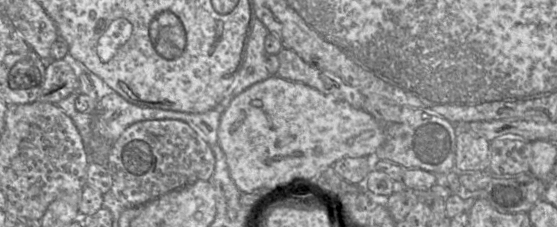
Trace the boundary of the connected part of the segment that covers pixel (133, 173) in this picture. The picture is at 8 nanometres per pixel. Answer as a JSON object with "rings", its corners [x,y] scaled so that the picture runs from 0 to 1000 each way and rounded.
{"rings":[[[309,524],[260,529],[230,555],[201,643],[194,736],[203,780],[197,850],[224,921],[273,885],[352,797],[375,797],[386,744],[377,643],[336,542]]]}

